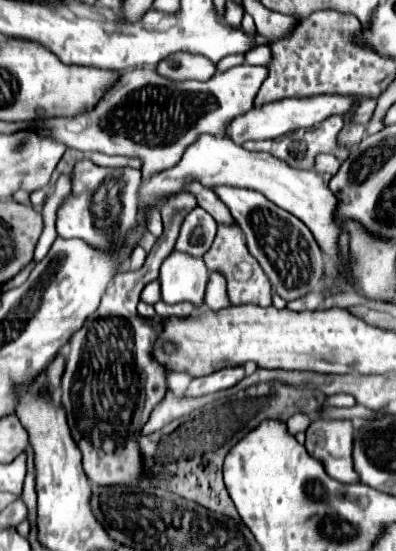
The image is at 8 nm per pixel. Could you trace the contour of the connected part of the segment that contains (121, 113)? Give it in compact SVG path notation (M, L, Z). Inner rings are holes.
M240 64L228 72L216 72L210 80L198 82L198 80L182 80L174 82L156 70L126 70L122 76L104 92L104 96L96 102L92 110L84 110L76 116L68 118L56 118L52 122L50 134L56 134L60 142L64 142L70 148L82 150L82 152L104 152L110 156L132 156L142 160L142 178L152 178L154 174L160 174L176 162L180 162L182 154L190 144L198 140L202 134L212 134L218 138L228 138L228 126L234 118L246 114L256 98L256 92L260 90L268 70L264 66L248 66Z

